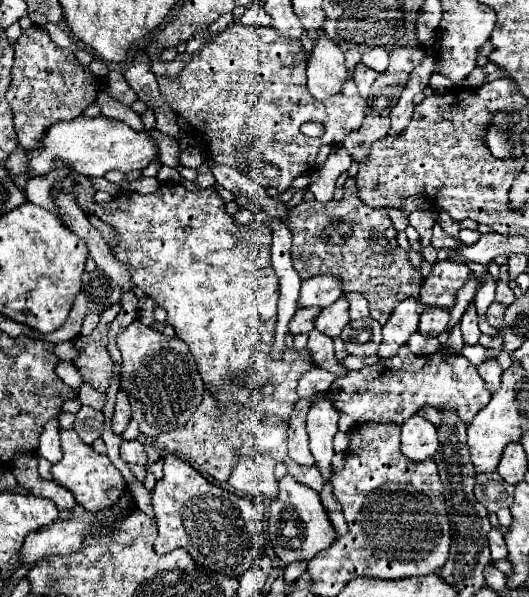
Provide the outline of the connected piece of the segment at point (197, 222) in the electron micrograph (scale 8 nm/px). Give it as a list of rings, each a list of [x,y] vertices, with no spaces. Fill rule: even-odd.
[[[68,174],[68,176],[66,176],[66,182],[58,180],[58,182],[52,186],[52,190],[50,190],[50,194],[62,194],[62,192],[64,192],[64,194],[76,194],[78,206],[84,210],[84,214],[88,214],[88,216],[98,216],[98,218],[102,218],[104,222],[110,222],[112,226],[116,226],[116,230],[120,232],[120,244],[114,250],[114,255],[118,260],[124,262],[124,264],[130,264],[130,266],[132,266],[132,280],[134,280],[134,284],[136,284],[138,288],[142,288],[142,290],[156,302],[156,306],[162,306],[162,308],[168,312],[168,324],[172,324],[172,326],[176,328],[178,338],[188,344],[190,352],[192,352],[194,358],[196,358],[196,364],[198,364],[198,370],[200,370],[200,376],[202,376],[204,384],[210,384],[210,386],[216,390],[216,398],[218,398],[220,406],[228,406],[228,404],[232,404],[232,402],[240,402],[240,404],[246,404],[246,406],[254,408],[256,412],[262,412],[262,414],[276,414],[276,416],[280,416],[282,420],[288,420],[288,418],[290,418],[290,412],[292,412],[292,406],[294,406],[294,402],[298,400],[298,396],[296,396],[296,384],[298,384],[302,372],[306,372],[306,370],[312,368],[312,362],[310,362],[310,358],[308,358],[308,350],[296,352],[294,348],[284,350],[284,360],[282,360],[282,362],[272,362],[272,360],[268,358],[270,346],[272,346],[272,340],[274,340],[276,304],[278,304],[278,296],[280,296],[280,292],[278,292],[278,276],[276,276],[276,272],[274,272],[274,268],[272,268],[272,262],[270,262],[272,230],[270,230],[266,224],[262,224],[262,222],[238,224],[238,222],[226,212],[224,200],[216,194],[214,188],[206,188],[206,190],[200,190],[200,192],[188,192],[180,182],[172,182],[172,180],[170,180],[170,182],[162,182],[160,188],[158,188],[156,192],[152,192],[152,194],[126,192],[126,196],[116,196],[116,198],[112,198],[110,202],[96,202],[96,200],[94,200],[94,192],[96,192],[96,190],[94,190],[90,178],[78,176],[78,174]],[[256,376],[258,376],[258,380],[260,380],[260,386],[262,386],[264,382],[274,384],[274,392],[272,392],[270,396],[258,396],[258,392],[254,390],[256,382],[252,382],[252,378],[256,378]]]

